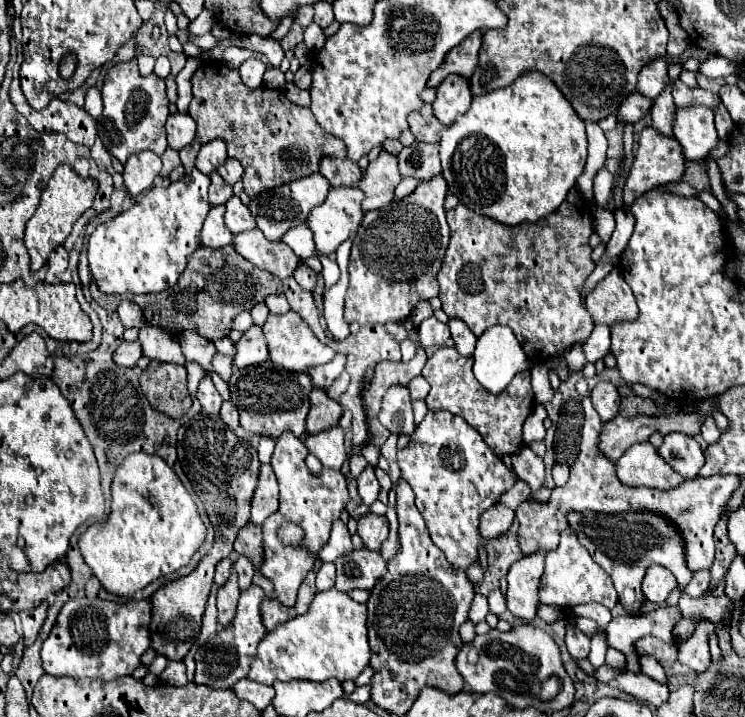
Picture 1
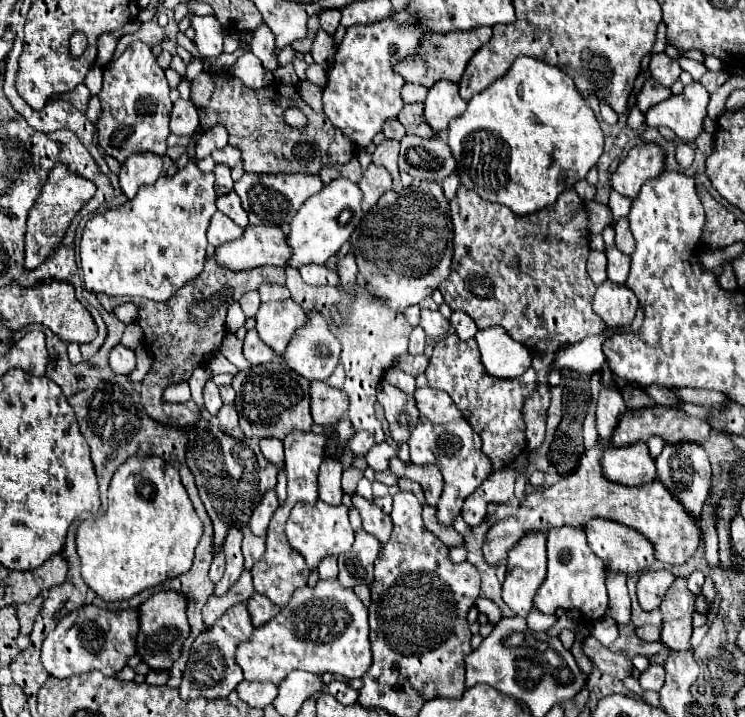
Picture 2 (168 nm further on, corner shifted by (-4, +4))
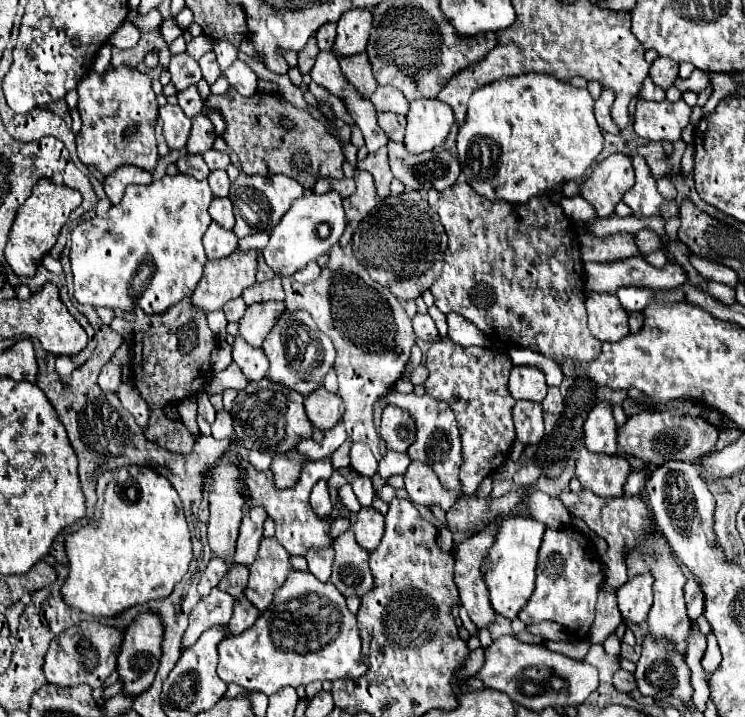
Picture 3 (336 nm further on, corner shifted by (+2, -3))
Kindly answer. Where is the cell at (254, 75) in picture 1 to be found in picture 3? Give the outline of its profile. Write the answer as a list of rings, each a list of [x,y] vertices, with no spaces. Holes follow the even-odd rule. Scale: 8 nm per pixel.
[[[235,61],[225,73],[223,73],[233,89],[237,89],[241,95],[253,95],[257,93],[257,75],[251,71],[251,67],[245,61]]]

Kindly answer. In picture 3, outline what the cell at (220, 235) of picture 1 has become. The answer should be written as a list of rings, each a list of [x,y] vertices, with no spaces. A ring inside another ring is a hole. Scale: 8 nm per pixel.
[[[213,221],[203,235],[203,245],[205,245],[205,253],[209,259],[221,259],[239,247],[239,239],[233,231],[221,229],[221,225]]]

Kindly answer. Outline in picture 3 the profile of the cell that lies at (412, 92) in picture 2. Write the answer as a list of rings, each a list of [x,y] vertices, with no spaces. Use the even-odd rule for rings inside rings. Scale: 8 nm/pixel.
[[[377,87],[375,93],[371,95],[371,103],[375,105],[377,111],[395,111],[401,115],[407,115],[409,111],[409,101],[405,99],[405,95],[401,95],[397,89],[393,87]]]

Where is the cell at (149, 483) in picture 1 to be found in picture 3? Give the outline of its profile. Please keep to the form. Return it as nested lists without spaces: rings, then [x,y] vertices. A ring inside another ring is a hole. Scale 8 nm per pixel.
[[[139,467],[135,477],[129,475],[125,483],[117,481],[111,473],[99,477],[95,515],[89,525],[65,537],[65,551],[69,557],[69,577],[61,587],[61,595],[69,607],[77,607],[95,617],[113,617],[137,603],[167,597],[187,573],[193,557],[191,533],[181,513],[177,491],[165,477],[145,467]]]

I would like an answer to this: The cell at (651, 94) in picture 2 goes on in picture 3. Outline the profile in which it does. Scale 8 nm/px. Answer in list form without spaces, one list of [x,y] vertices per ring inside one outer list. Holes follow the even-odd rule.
[[[649,77],[643,81],[643,87],[641,87],[641,93],[637,95],[637,99],[643,99],[643,101],[663,101],[665,99],[665,91],[661,91]]]

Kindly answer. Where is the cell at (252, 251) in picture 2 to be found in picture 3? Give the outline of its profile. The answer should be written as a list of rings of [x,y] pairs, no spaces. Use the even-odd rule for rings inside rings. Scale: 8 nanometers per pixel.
[[[237,249],[229,257],[207,261],[203,277],[191,295],[193,305],[197,309],[215,311],[221,309],[227,301],[241,297],[241,291],[255,283],[257,255],[257,249]]]

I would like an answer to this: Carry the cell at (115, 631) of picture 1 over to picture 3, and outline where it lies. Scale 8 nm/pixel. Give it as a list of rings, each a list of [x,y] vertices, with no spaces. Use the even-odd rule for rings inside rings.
[[[81,621],[59,633],[45,655],[43,671],[49,683],[57,687],[73,687],[73,685],[89,685],[91,689],[101,687],[105,679],[117,669],[117,653],[121,651],[123,631],[113,629],[109,625],[101,625],[97,621]]]

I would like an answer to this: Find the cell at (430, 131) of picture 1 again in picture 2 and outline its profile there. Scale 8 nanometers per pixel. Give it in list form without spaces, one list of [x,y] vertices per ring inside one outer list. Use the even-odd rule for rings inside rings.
[[[405,104],[403,106],[403,110],[397,114],[397,120],[405,126],[405,130],[407,130],[407,134],[411,134],[411,136],[435,136],[431,130],[429,130],[429,126],[427,126],[427,122],[423,122],[423,104]]]

